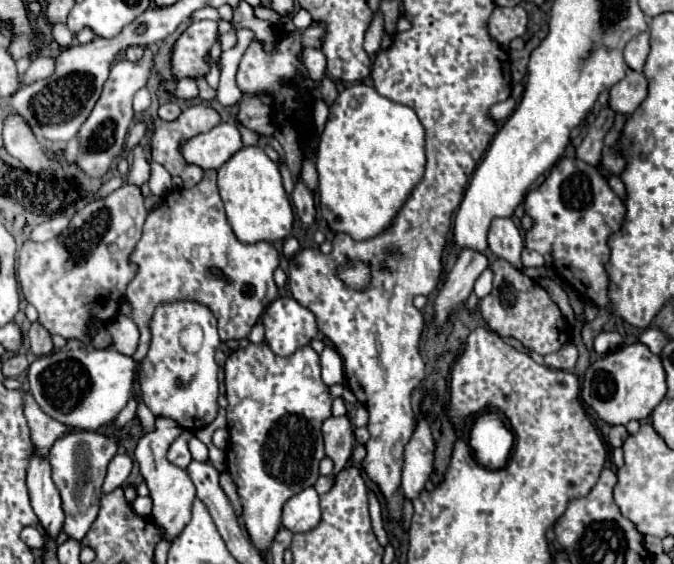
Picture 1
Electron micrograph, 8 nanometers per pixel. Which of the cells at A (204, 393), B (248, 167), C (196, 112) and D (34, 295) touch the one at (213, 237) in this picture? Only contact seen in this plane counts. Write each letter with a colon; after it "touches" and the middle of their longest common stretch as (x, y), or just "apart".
A: touches (177, 300)
B: touches (228, 221)
C: touches (196, 183)
D: touches (129, 256)

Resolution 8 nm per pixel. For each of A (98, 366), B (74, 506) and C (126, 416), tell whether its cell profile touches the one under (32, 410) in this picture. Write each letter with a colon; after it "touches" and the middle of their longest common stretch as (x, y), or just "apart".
A: touches (45, 412)
B: touches (53, 444)
C: apart

